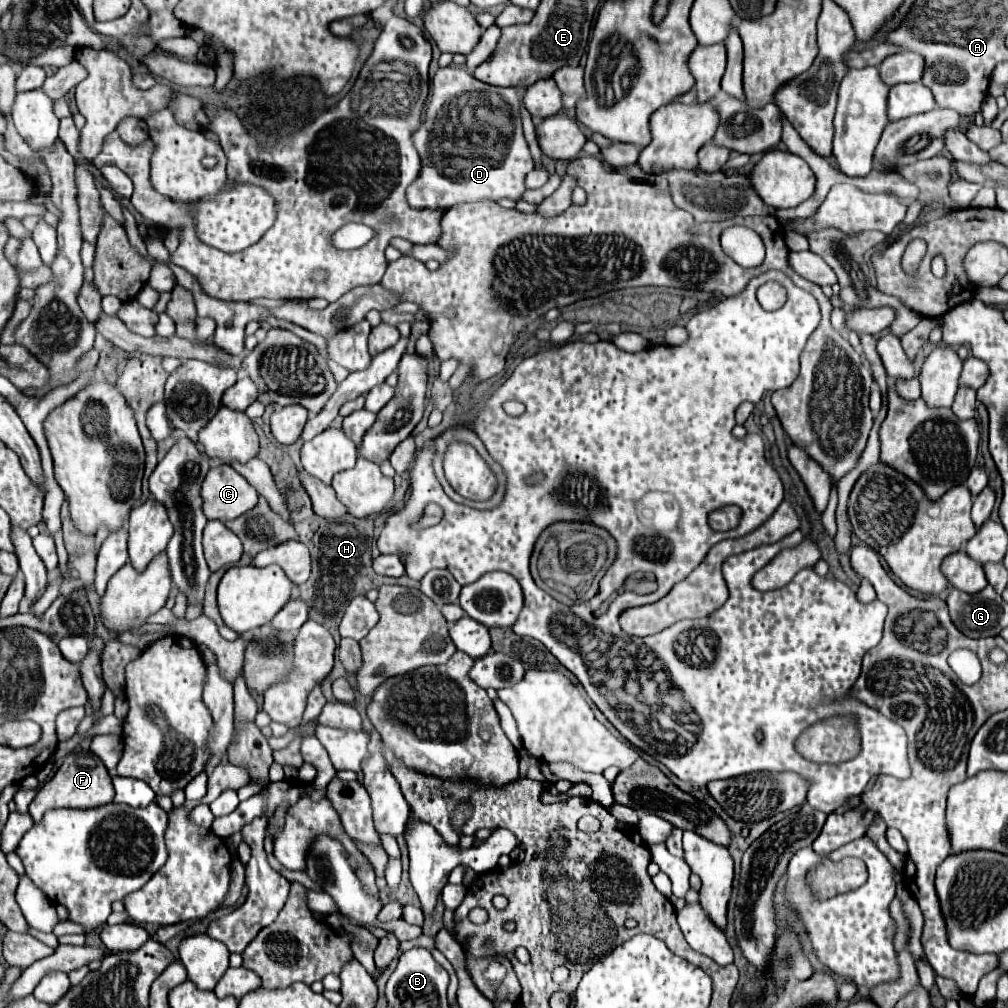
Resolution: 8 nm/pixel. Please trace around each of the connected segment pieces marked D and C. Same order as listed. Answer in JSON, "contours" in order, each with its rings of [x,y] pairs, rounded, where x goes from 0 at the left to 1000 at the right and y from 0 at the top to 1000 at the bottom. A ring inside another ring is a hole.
{"contours":[[[[460,66],[433,70],[417,128],[409,132],[419,168],[415,178],[403,188],[407,205],[442,209],[446,203],[462,199],[494,201],[496,197],[518,197],[522,189],[522,172],[532,164],[518,132],[514,112],[516,98],[512,92],[514,88],[482,84]],[[468,104],[484,104],[484,120],[476,116]]],[[[228,461],[210,463],[200,479],[202,511],[206,515],[228,517],[252,505],[256,499],[254,485]]]]}

